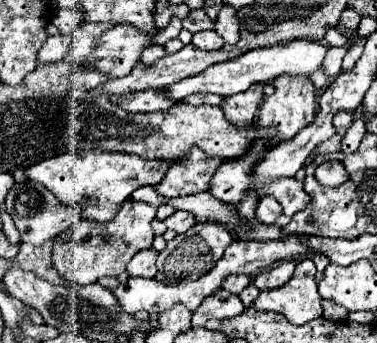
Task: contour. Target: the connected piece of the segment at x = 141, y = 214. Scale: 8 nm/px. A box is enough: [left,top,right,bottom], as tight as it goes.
[53,199,157,285]

